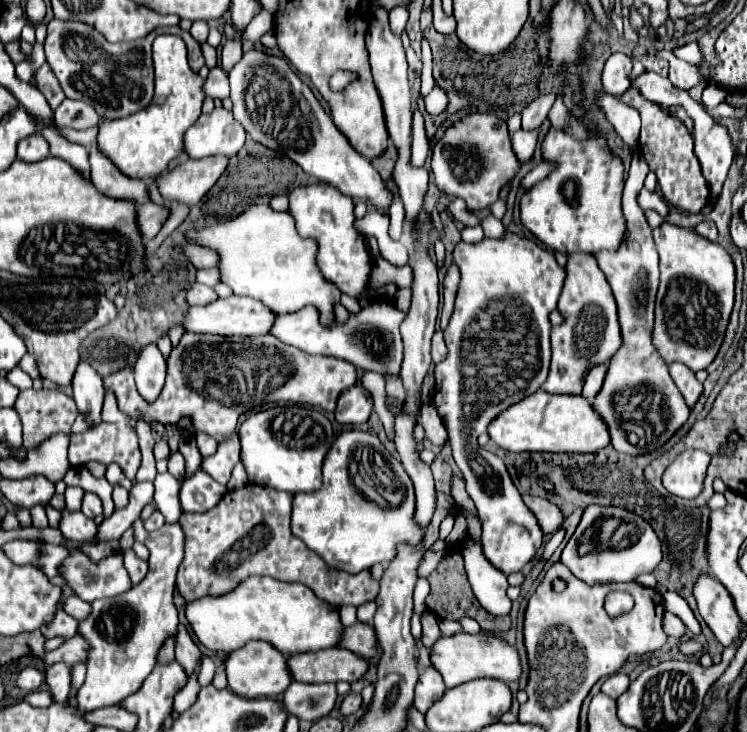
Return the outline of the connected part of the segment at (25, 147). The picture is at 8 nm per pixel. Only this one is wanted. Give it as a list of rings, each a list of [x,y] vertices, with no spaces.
[[[41,135],[25,137],[17,147],[17,155],[25,163],[37,163],[49,155],[49,143]]]

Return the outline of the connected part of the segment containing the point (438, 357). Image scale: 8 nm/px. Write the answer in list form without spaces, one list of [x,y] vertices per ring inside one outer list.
[[[437,331],[433,335],[433,349],[431,349],[431,355],[433,355],[433,363],[439,363],[447,357],[447,347],[445,347],[445,341],[443,341],[443,333]]]

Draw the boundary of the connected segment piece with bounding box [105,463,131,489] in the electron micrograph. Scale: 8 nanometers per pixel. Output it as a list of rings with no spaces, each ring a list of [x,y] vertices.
[[[115,463],[107,467],[107,473],[105,473],[105,477],[107,477],[107,481],[109,481],[111,485],[119,483],[119,485],[123,485],[125,489],[131,489],[131,481],[129,481],[129,479],[125,479],[123,471],[121,471],[121,469],[119,469]]]

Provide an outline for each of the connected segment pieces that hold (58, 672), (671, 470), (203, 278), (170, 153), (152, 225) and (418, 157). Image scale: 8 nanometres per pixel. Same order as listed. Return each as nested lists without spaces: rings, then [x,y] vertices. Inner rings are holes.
[[[55,663],[47,669],[45,681],[49,685],[49,691],[53,693],[55,701],[65,701],[71,693],[71,665],[67,663]]]
[[[685,451],[681,453],[665,471],[663,485],[669,493],[695,499],[701,493],[703,479],[707,473],[707,467],[711,463],[711,455],[705,451]]]
[[[201,269],[197,271],[197,281],[209,287],[215,287],[221,283],[221,273],[217,269]]]
[[[159,35],[153,43],[153,61],[155,61],[155,97],[153,103],[139,111],[133,113],[129,117],[121,117],[121,119],[105,119],[99,123],[99,135],[97,135],[97,145],[101,147],[101,151],[113,159],[113,163],[129,177],[135,179],[155,179],[157,175],[161,175],[167,165],[173,159],[179,159],[185,155],[185,147],[183,147],[183,135],[185,131],[199,119],[201,115],[201,103],[205,99],[205,93],[201,91],[203,87],[203,79],[191,71],[189,63],[187,63],[187,55],[185,55],[185,41],[177,35]]]
[[[147,201],[147,203],[139,205],[137,213],[139,213],[137,223],[141,225],[141,235],[145,239],[153,239],[161,231],[161,227],[165,225],[165,221],[169,219],[167,203],[163,203],[163,207],[161,207],[161,205],[153,203],[153,201]]]
[[[415,111],[413,117],[413,143],[411,143],[411,167],[423,167],[429,155],[429,141],[427,141],[427,133],[423,127],[423,117],[421,113]]]

